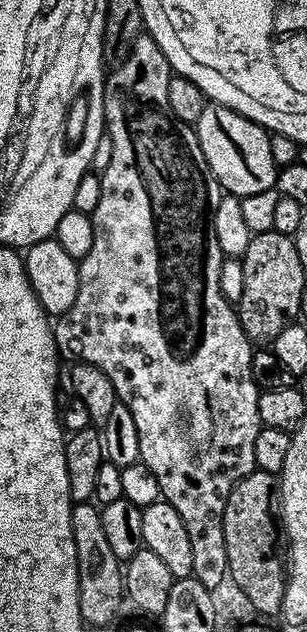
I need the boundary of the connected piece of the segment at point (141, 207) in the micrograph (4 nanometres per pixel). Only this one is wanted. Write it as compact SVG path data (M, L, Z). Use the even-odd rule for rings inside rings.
M141 32L131 41L131 49L127 51L127 55L123 57L122 62L114 67L115 70L106 75L103 84L104 96L104 120L106 122L106 137L111 139L113 144L113 157L109 159L109 168L101 171L101 200L97 203L95 213L91 215L91 223L93 224L93 248L89 248L89 256L78 259L79 263L79 283L77 284L77 300L73 300L73 308L69 312L58 315L57 321L53 326L53 333L55 336L55 349L59 351L60 359L67 360L71 358L72 363L88 362L97 368L101 368L101 372L105 372L105 376L109 376L109 381L113 384L113 388L117 392L119 402L128 406L133 414L133 421L137 424L137 436L140 438L140 454L139 461L146 464L149 472L153 472L153 476L157 476L157 484L159 485L159 492L162 501L173 504L173 508L177 508L177 516L181 516L181 520L185 524L185 532L189 532L189 545L193 548L193 572L191 577L203 585L207 590L215 592L218 591L218 586L228 581L229 575L227 569L229 568L229 556L225 556L225 532L223 531L223 513L225 512L225 504L229 492L252 470L256 469L255 457L253 456L253 444L257 444L257 436L261 429L261 423L257 416L257 400L259 399L259 387L256 386L253 376L251 375L251 356L253 353L253 344L245 336L245 332L239 323L239 315L236 307L232 303L225 300L225 296L221 296L219 289L221 288L221 264L224 260L224 254L217 244L217 232L213 232L213 212L217 208L221 197L221 187L219 181L213 176L213 172L209 168L209 164L205 160L205 156L201 152L201 144L197 140L194 129L188 123L177 120L177 116L173 116L173 112L169 108L169 80L173 76L173 71L170 64L167 63L167 58L161 52L161 48L153 40L153 36L146 32Z

